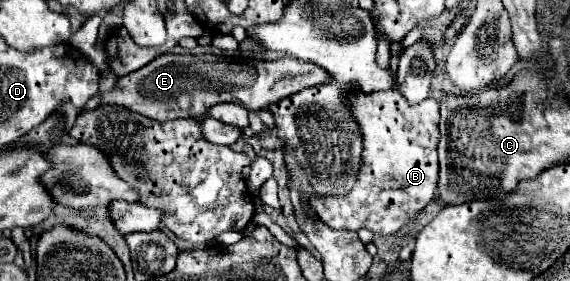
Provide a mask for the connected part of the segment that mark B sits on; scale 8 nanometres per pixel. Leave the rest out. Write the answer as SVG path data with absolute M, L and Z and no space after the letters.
M399 89L357 93L347 97L351 115L363 131L363 167L347 197L311 199L315 213L333 229L371 229L375 235L391 235L413 221L437 191L437 143L439 105L428 97L423 105L407 105Z

